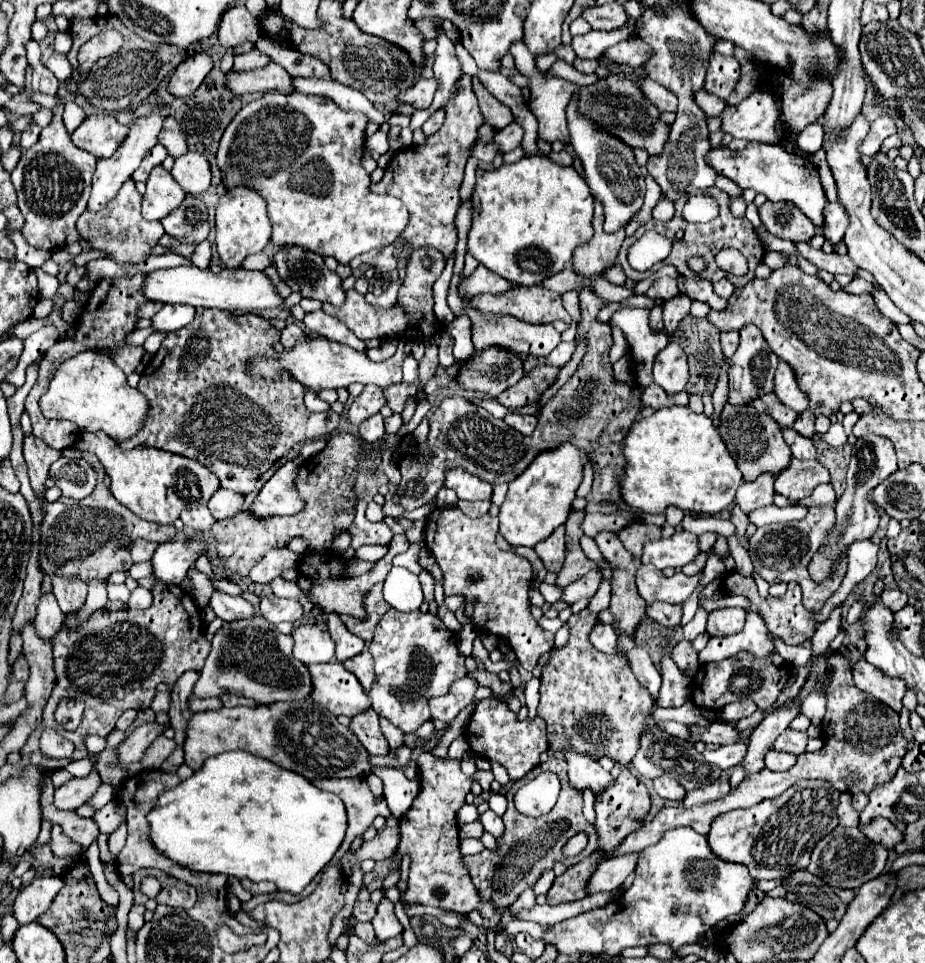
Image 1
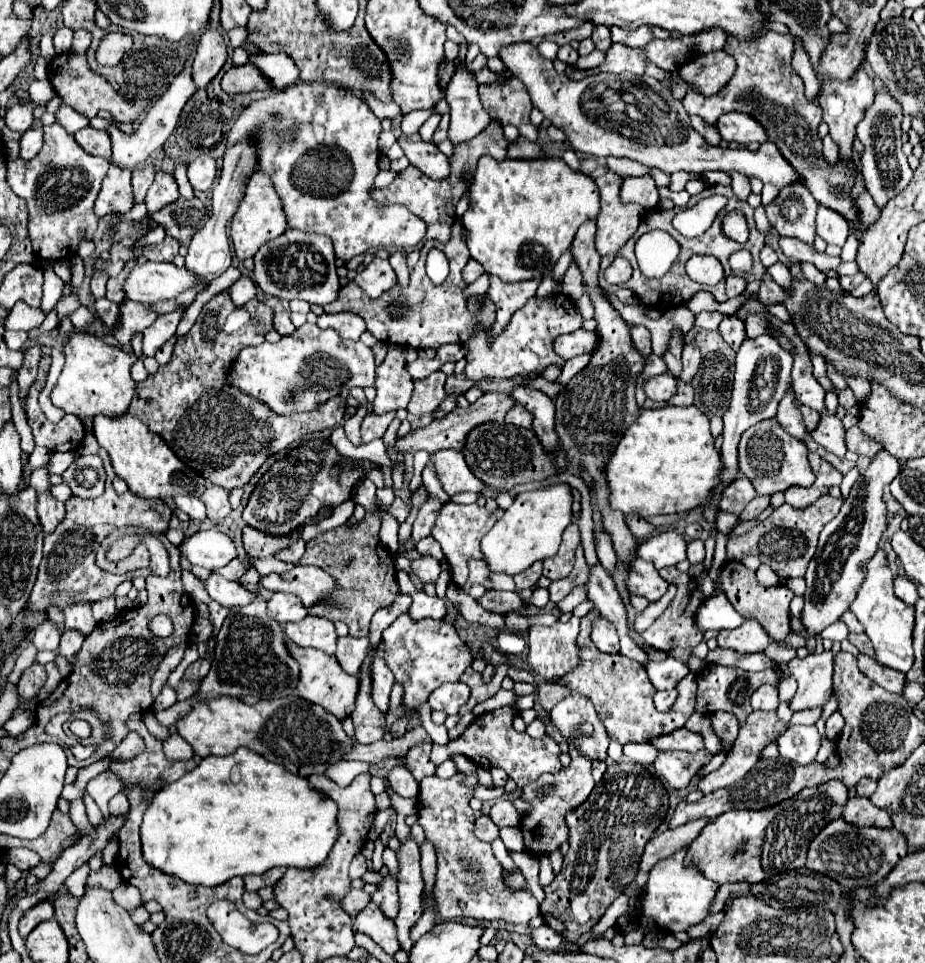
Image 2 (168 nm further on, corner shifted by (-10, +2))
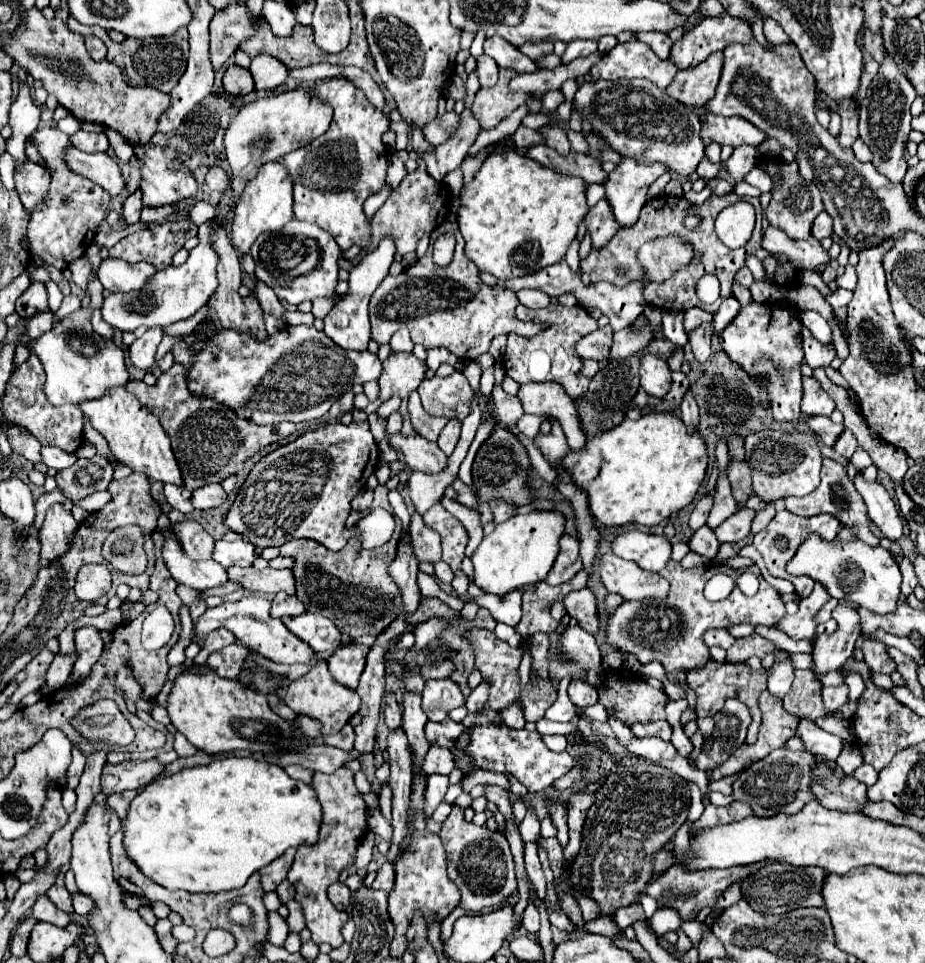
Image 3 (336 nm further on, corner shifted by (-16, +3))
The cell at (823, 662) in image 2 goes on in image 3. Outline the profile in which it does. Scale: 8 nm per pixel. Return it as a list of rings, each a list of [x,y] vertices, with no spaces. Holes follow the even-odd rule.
[[[840,603],[832,611],[832,617],[838,621],[838,631],[834,635],[818,635],[812,649],[812,673],[818,681],[828,671],[838,671],[842,667],[860,637],[860,617],[856,609],[848,609],[846,603]]]

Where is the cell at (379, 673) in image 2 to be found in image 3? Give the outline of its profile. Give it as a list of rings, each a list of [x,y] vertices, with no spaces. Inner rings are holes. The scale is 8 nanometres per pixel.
[[[394,691],[386,693],[386,705],[384,705],[384,721],[390,729],[396,729],[402,725],[402,713],[400,713],[400,703],[394,695]]]

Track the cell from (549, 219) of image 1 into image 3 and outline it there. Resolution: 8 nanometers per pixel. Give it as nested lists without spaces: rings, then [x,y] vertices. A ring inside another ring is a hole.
[[[516,151],[490,155],[484,159],[472,183],[464,185],[460,193],[462,207],[458,213],[458,227],[466,241],[466,257],[474,261],[480,271],[490,273],[500,281],[536,273],[548,265],[554,265],[566,255],[570,243],[576,239],[582,219],[590,209],[586,203],[586,187],[584,179],[560,175],[530,157],[518,155]]]

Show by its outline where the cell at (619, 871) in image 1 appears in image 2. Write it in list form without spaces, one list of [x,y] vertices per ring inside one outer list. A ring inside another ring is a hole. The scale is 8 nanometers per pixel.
[[[698,818],[698,820],[692,820],[692,822],[682,824],[678,828],[666,830],[660,836],[652,838],[646,844],[640,872],[648,872],[662,858],[670,858],[674,852],[678,852],[682,848],[688,848],[694,842],[694,838],[704,830],[704,826],[710,824],[710,822],[712,822],[712,818]]]

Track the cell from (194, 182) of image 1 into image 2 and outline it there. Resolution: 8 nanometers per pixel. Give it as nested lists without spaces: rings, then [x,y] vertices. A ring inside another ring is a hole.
[[[198,156],[188,166],[188,180],[196,192],[206,192],[212,188],[216,178],[216,162],[210,156]]]

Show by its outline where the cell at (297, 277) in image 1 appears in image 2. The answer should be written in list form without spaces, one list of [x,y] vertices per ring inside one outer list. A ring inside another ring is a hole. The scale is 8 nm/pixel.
[[[288,228],[282,236],[266,242],[260,246],[260,250],[254,254],[254,272],[252,272],[254,284],[280,300],[306,300],[308,304],[330,304],[338,296],[340,284],[336,276],[334,266],[334,248],[328,236],[314,234],[314,232],[302,232]]]

